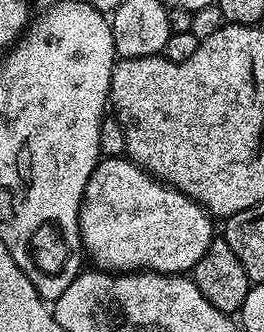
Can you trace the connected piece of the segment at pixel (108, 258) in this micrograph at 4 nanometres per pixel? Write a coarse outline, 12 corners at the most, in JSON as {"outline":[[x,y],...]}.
{"outline":[[127,157],[80,201],[93,267],[190,272],[213,219]]}

